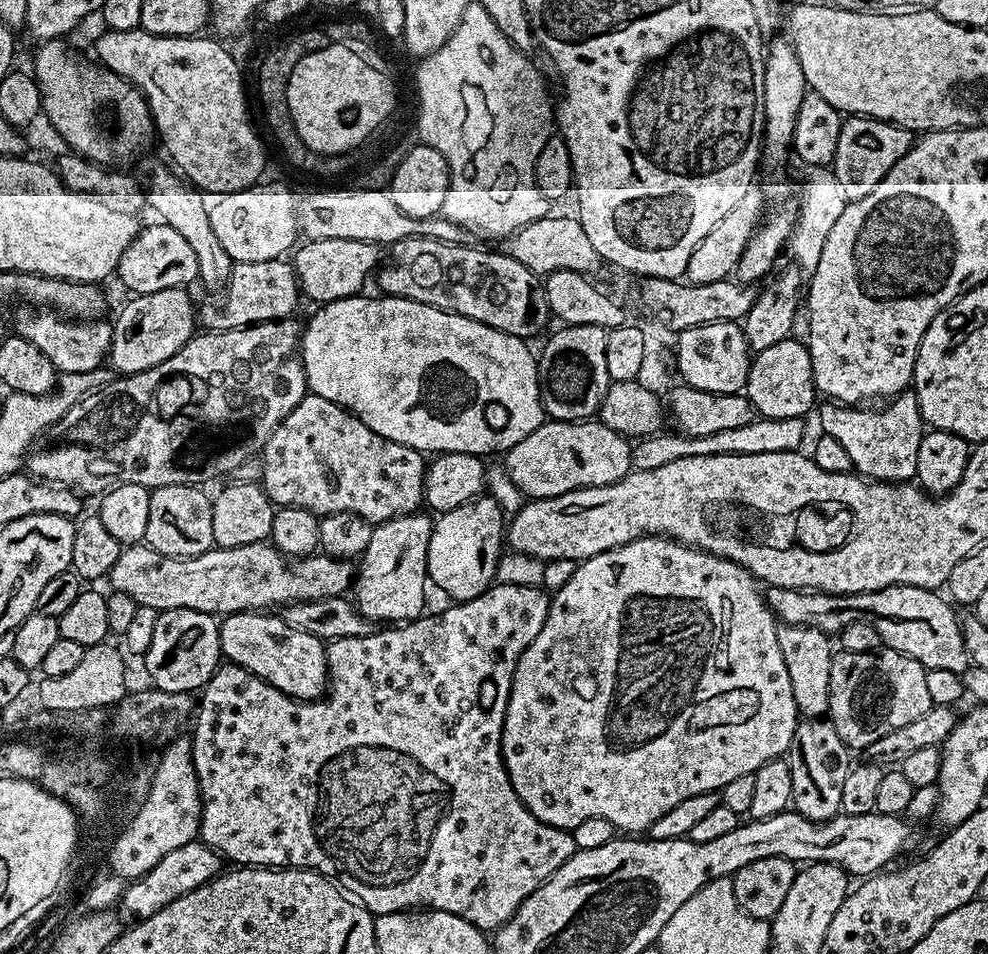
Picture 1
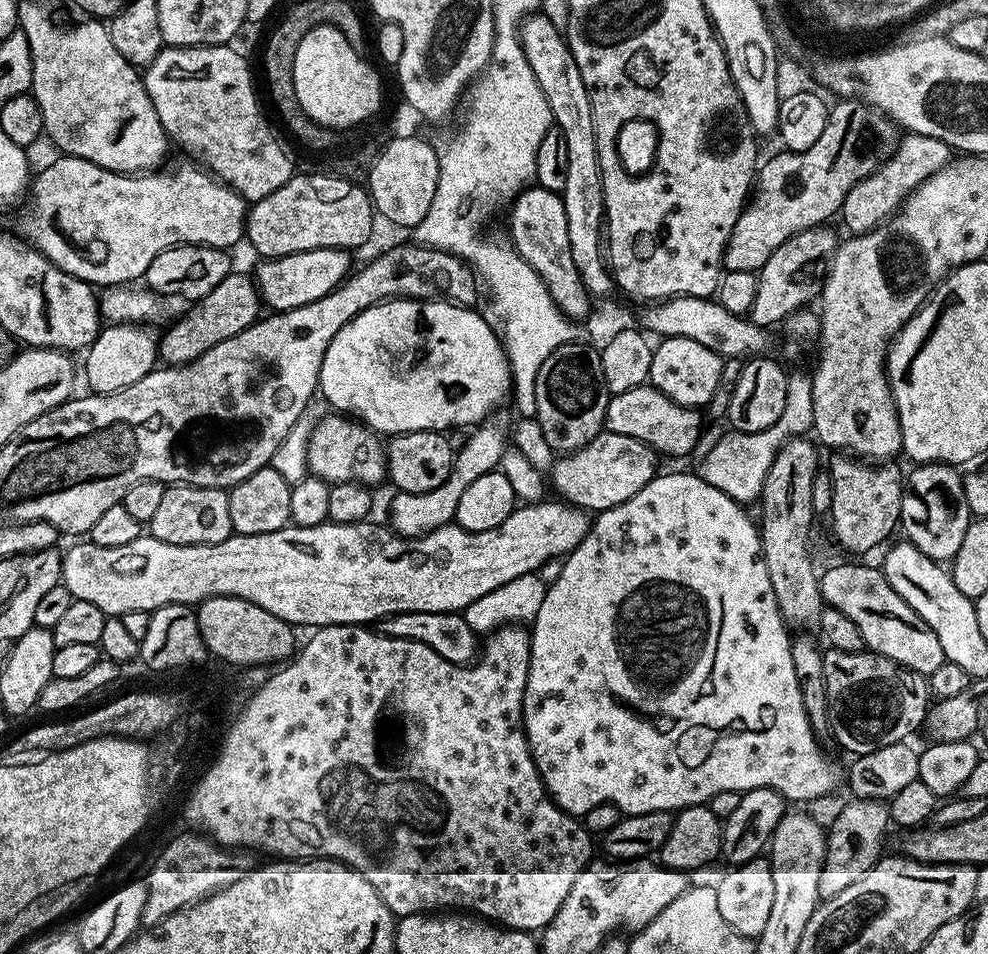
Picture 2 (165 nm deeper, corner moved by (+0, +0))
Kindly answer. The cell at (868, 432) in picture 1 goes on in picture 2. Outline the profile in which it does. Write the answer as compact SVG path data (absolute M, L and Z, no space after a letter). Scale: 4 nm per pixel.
M836 454L832 461L827 461L826 470L834 482L834 498L832 499L832 532L836 540L848 552L868 552L876 548L892 531L897 531L902 510L902 494L906 484L902 479L902 472L895 468L895 463L884 462L877 466L872 462L865 462L851 454Z

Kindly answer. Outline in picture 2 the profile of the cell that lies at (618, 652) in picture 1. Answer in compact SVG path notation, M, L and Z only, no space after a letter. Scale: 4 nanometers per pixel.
M695 471L692 472L664 472L652 477L634 498L626 498L618 506L606 509L605 512L595 513L591 521L586 538L573 552L569 552L561 566L561 573L553 584L547 585L542 606L538 606L536 619L531 621L530 631L532 634L532 653L530 654L530 670L528 671L528 681L524 691L524 733L528 739L528 745L532 751L532 757L536 763L538 774L542 778L544 788L548 795L552 797L558 807L564 812L569 812L571 816L582 818L594 806L599 804L613 804L618 806L618 810L624 816L637 816L638 814L650 814L651 812L672 812L681 808L688 808L692 804L708 804L714 794L722 794L722 790L734 790L738 793L746 793L755 788L773 788L784 797L785 801L792 800L820 800L823 796L828 796L836 788L836 783L841 783L842 772L835 768L830 761L824 757L821 741L816 739L812 732L812 727L806 714L804 699L798 686L798 678L794 678L794 658L790 658L789 629L786 627L784 619L780 617L778 602L774 598L774 586L770 586L770 574L766 574L766 562L764 561L764 551L760 541L760 529L757 521L748 517L749 509L745 505L739 504L734 498L722 494L718 486L710 486Z

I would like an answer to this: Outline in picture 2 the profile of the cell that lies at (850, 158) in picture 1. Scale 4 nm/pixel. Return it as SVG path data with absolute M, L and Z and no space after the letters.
M917 132L905 135L896 146L894 153L881 168L870 174L846 194L846 202L840 207L839 215L844 216L844 224L852 234L863 234L883 224L903 204L909 194L926 178L942 170L953 159L953 149L938 138L923 136Z

